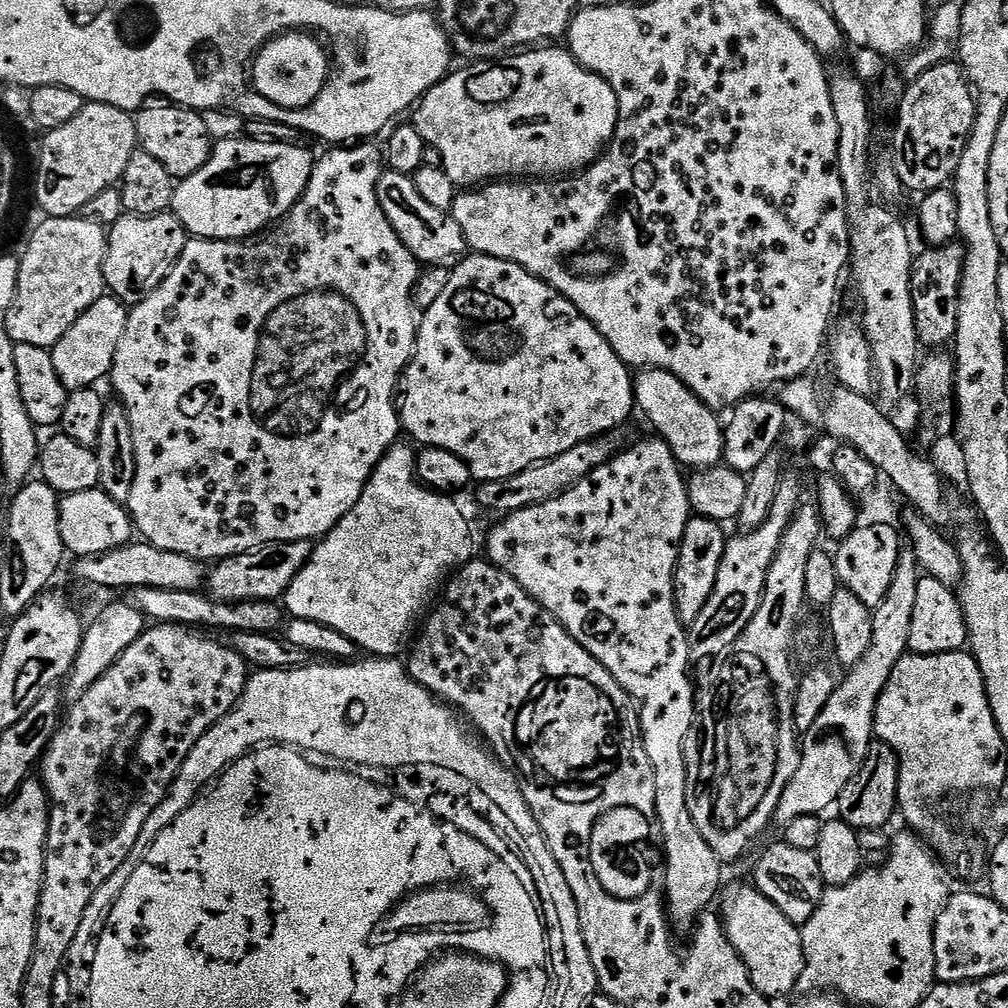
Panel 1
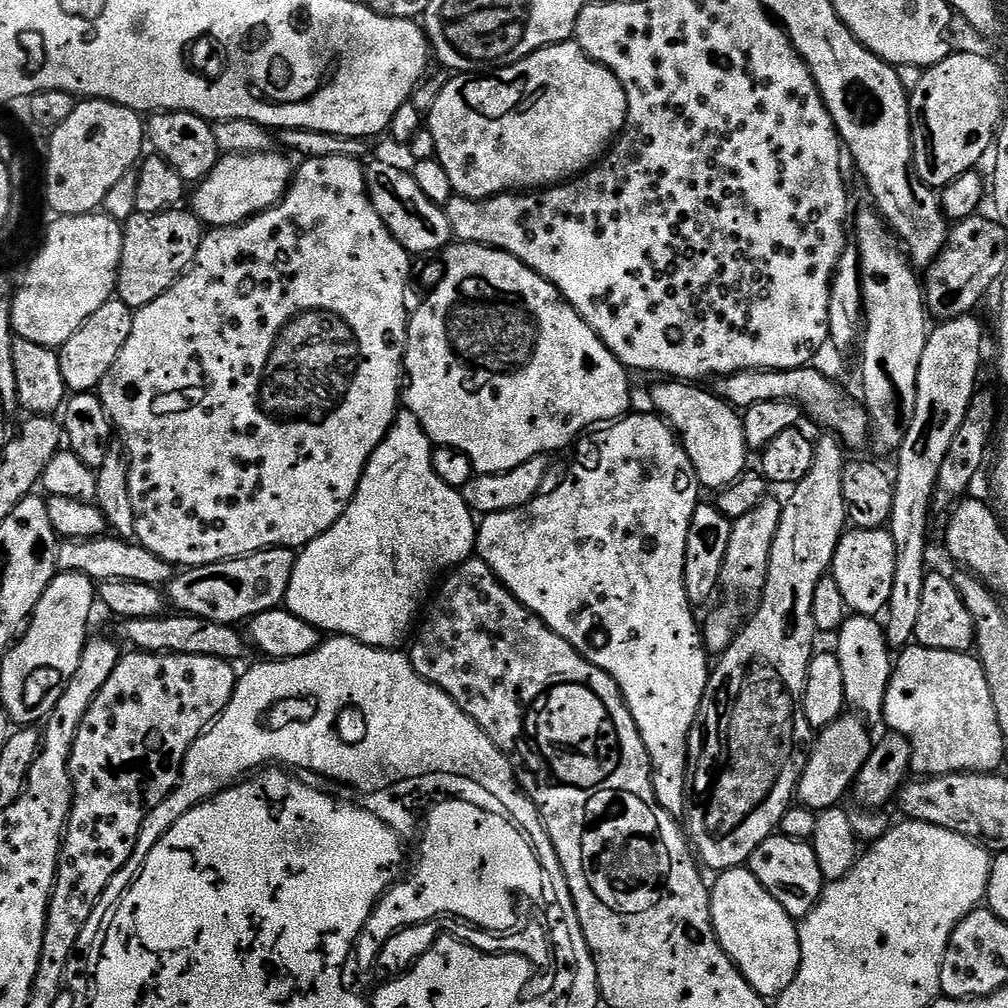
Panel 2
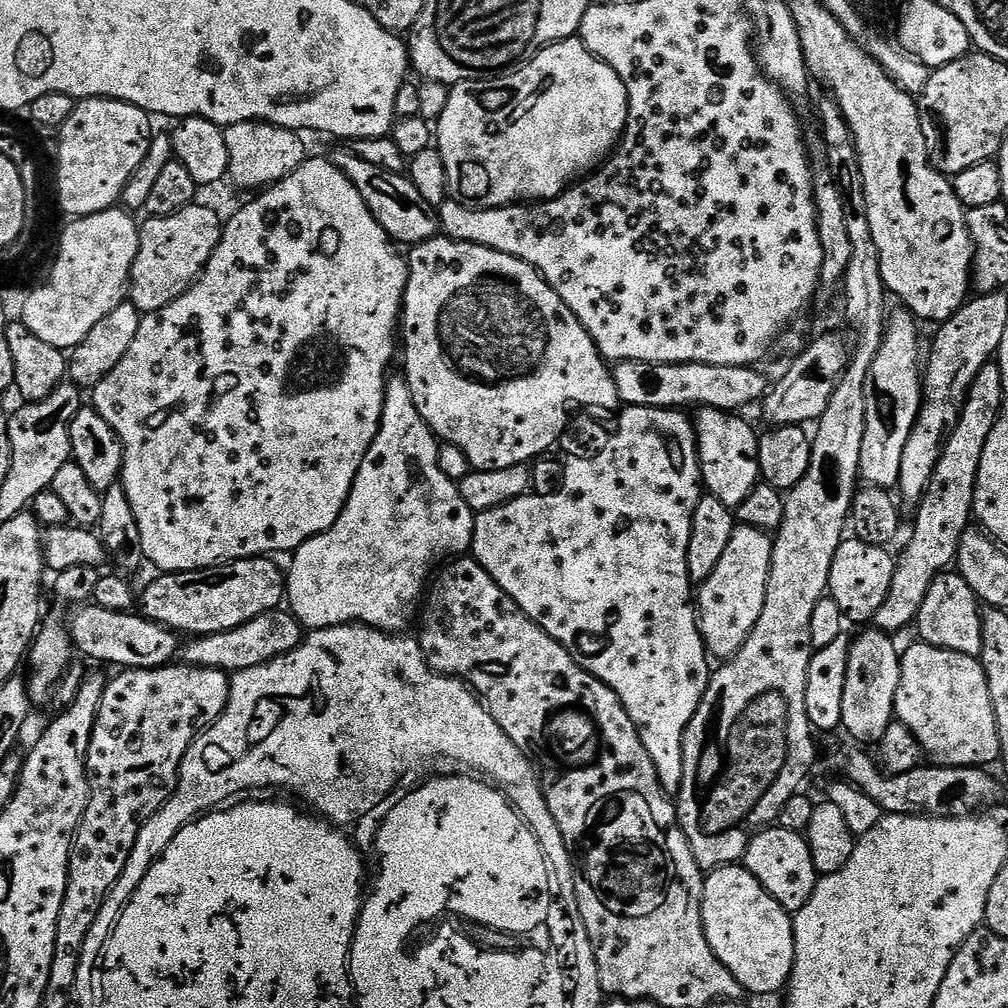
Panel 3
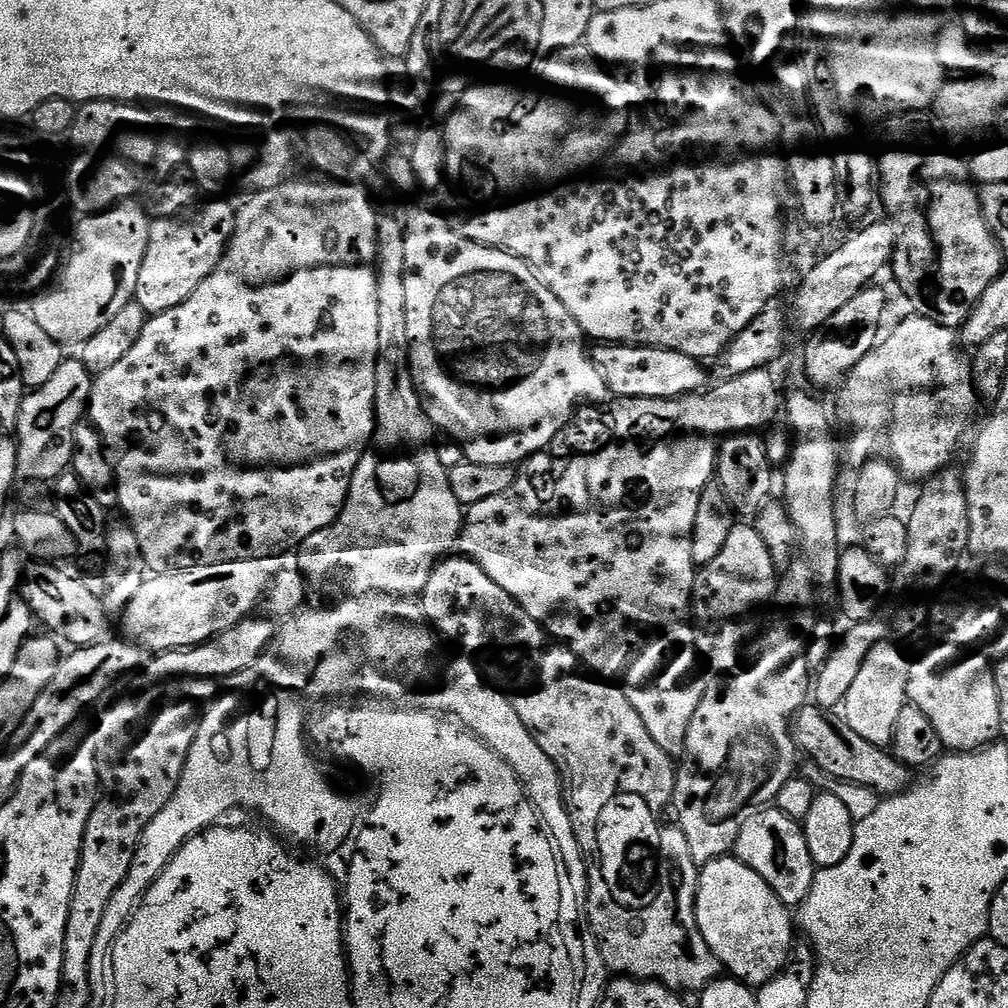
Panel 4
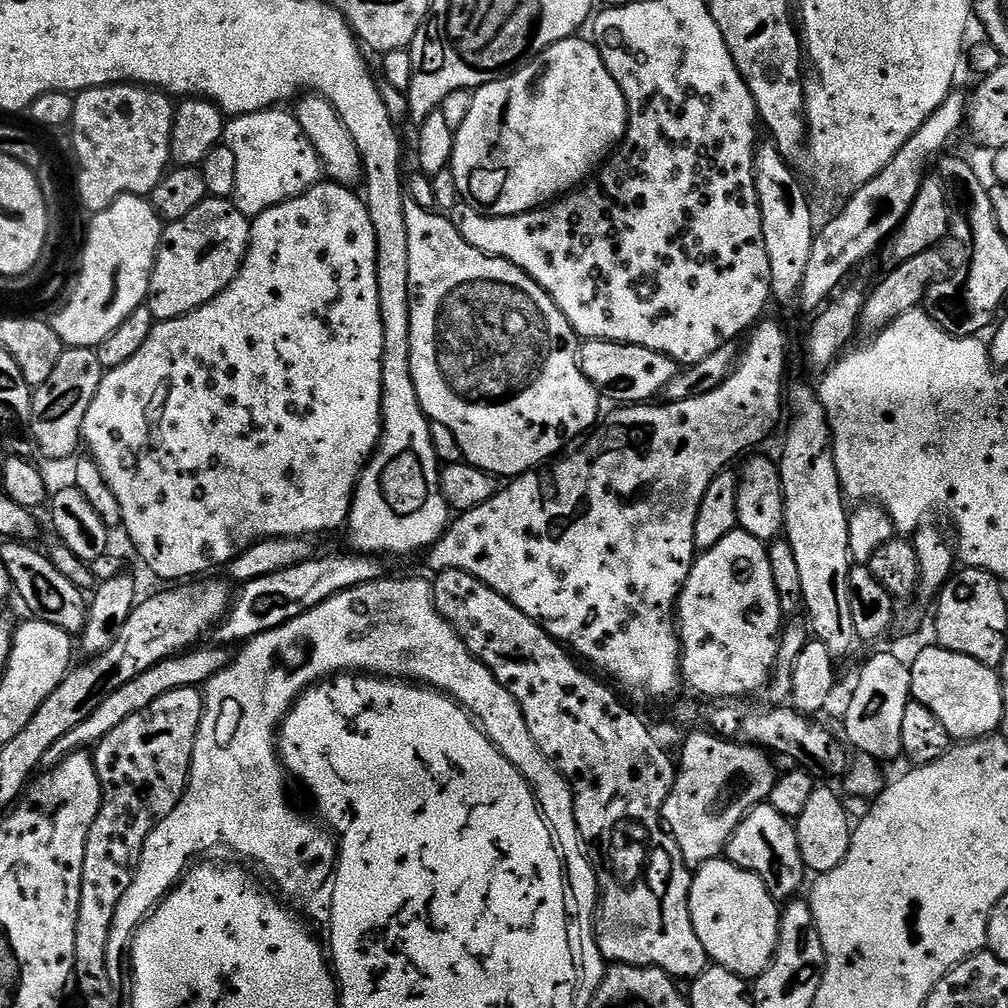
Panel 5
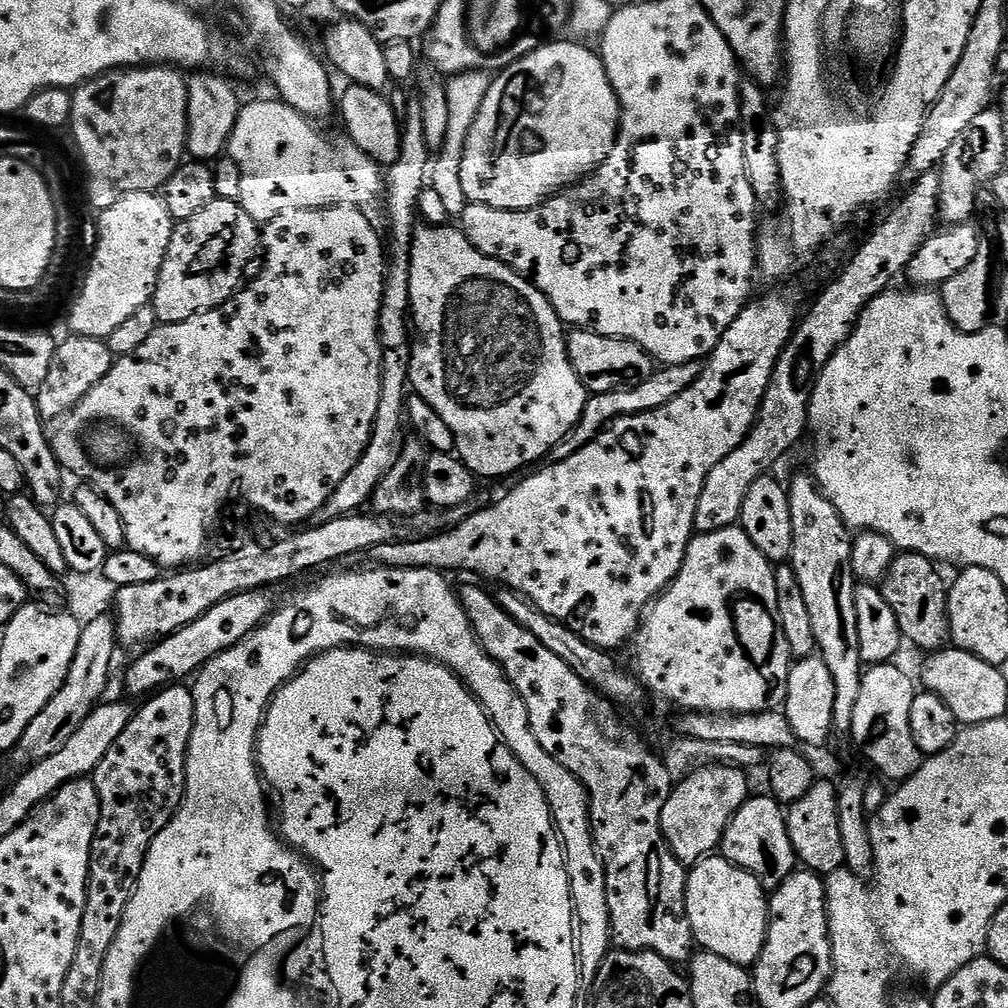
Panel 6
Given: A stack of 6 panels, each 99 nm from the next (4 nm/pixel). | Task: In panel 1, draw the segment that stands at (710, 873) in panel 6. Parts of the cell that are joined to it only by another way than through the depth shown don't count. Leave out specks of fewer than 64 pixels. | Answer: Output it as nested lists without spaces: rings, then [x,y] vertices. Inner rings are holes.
[[[754,886],[740,888],[732,896],[728,909],[722,912],[722,920],[726,925],[728,941],[742,958],[748,968],[754,986],[763,996],[793,995],[796,992],[796,983],[804,969],[804,951],[800,928],[770,902]]]

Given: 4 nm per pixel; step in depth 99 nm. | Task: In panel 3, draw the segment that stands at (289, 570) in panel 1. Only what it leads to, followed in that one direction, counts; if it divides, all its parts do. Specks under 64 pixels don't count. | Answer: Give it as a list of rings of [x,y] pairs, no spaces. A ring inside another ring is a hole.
[[[253,558],[250,560],[233,560],[231,564],[225,564],[219,568],[206,568],[202,572],[170,572],[167,574],[157,575],[157,580],[152,580],[148,584],[148,589],[142,592],[142,604],[144,600],[144,608],[142,608],[143,615],[150,620],[157,620],[162,626],[172,628],[177,634],[185,634],[189,637],[195,638],[197,636],[209,636],[212,632],[229,632],[238,626],[242,626],[250,618],[258,618],[258,614],[266,614],[267,612],[275,612],[285,603],[286,600],[286,572],[282,567],[279,568],[275,564],[275,559],[272,558]]]

